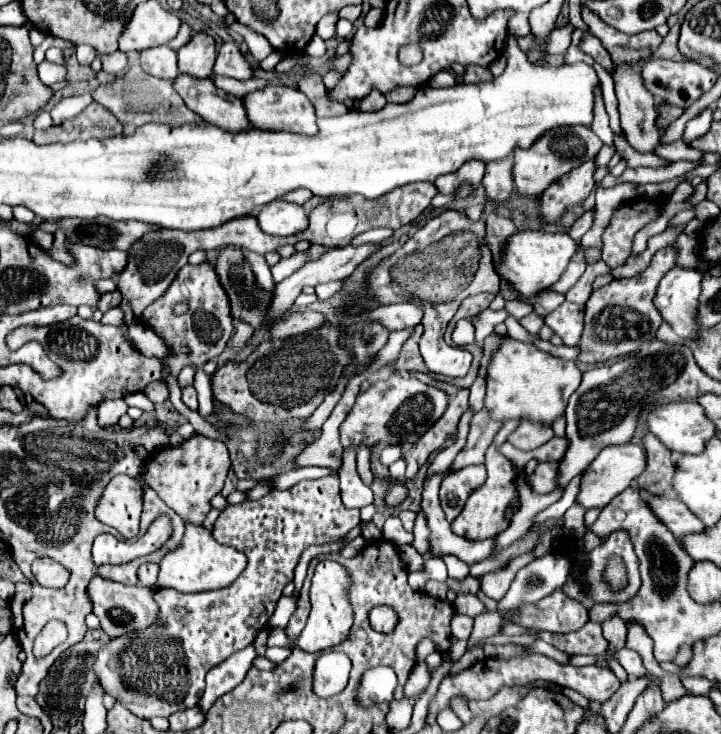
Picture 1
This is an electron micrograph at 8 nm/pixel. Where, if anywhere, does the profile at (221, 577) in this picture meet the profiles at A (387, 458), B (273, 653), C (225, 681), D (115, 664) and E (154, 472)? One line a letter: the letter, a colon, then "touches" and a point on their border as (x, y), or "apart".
A: apart
B: apart
C: apart
D: touches (217, 588)
E: touches (192, 523)

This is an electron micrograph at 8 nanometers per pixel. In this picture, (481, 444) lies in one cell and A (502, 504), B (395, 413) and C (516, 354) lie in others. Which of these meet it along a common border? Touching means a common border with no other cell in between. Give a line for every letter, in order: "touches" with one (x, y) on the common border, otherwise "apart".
A: touches (486, 451)
B: apart
C: touches (491, 417)

